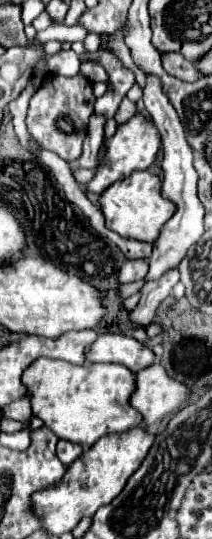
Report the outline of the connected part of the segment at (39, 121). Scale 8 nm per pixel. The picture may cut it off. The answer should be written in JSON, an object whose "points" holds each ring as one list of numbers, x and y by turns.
{"points":[[48,74,30,100,30,108,26,116,26,126,30,136,40,146,56,152,66,162,76,160,82,154,82,140,86,136,88,120,94,110,94,100,96,98,92,94,92,84,82,74,72,78,60,74]]}

